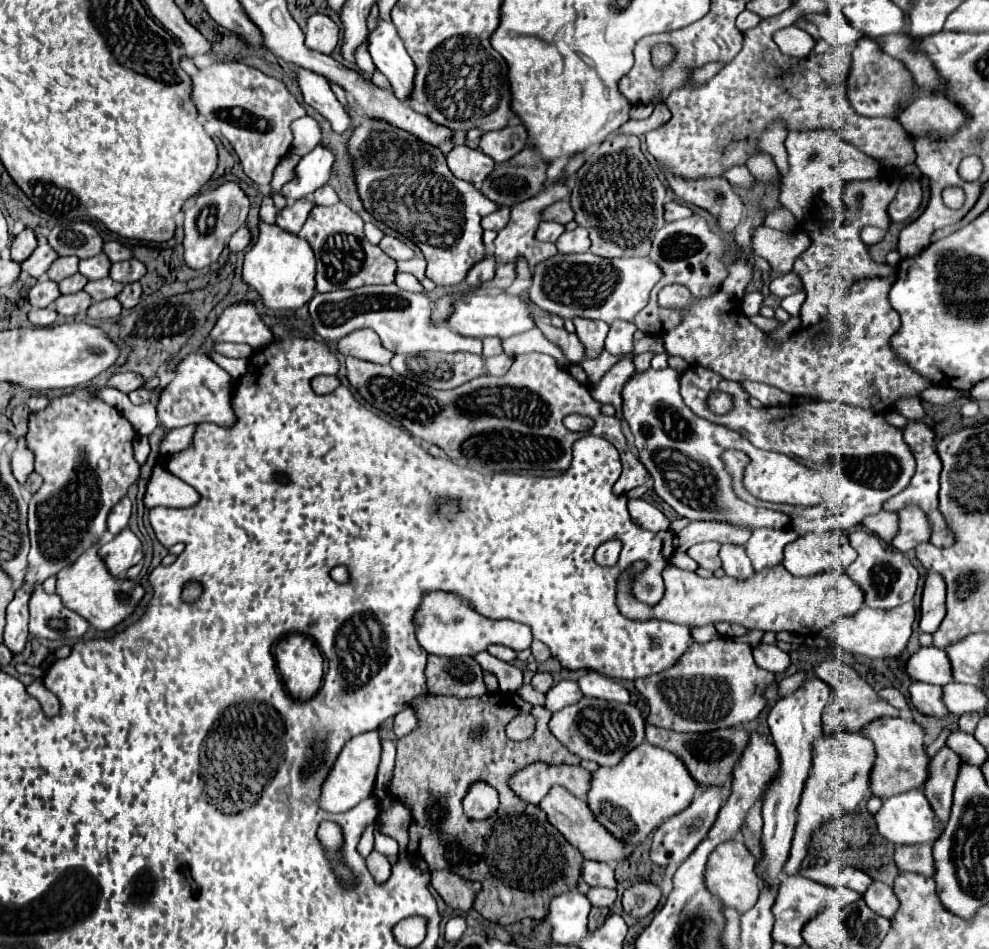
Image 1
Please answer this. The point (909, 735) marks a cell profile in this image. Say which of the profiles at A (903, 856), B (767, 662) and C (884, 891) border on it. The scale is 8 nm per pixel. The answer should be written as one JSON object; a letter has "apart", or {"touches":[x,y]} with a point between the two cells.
{"A":"apart","B":"apart","C":"apart"}

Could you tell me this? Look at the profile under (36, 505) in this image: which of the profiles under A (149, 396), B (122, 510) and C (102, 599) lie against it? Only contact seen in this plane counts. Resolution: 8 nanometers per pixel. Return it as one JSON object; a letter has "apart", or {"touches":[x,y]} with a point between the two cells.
{"A":{"touches":[136,390]},"B":{"touches":[110,511]},"C":{"touches":[75,560]}}

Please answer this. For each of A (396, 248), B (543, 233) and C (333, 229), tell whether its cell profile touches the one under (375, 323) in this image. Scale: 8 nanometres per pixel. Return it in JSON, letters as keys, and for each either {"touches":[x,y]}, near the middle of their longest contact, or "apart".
{"A":"apart","B":"apart","C":{"touches":[355,288]}}

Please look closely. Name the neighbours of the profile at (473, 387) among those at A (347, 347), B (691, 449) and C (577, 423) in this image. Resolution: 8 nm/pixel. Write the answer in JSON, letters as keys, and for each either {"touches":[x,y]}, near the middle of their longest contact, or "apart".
{"A":{"touches":[366,360]},"B":{"touches":[645,468]},"C":{"touches":[567,415]}}

